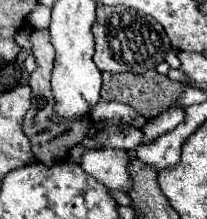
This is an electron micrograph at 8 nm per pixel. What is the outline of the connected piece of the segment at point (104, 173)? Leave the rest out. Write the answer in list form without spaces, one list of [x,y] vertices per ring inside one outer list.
[[[95,149],[87,151],[83,155],[81,167],[85,173],[93,175],[99,183],[103,183],[107,189],[129,193],[133,185],[131,177],[131,159],[125,149]]]

